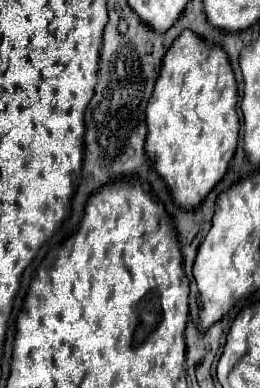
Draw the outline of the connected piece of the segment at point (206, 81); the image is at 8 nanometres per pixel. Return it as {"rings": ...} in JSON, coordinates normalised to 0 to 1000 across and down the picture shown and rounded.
{"rings":[[[708,77],[646,124],[562,273],[562,402],[700,541],[754,541],[862,459],[915,376],[908,206],[869,134]]]}

